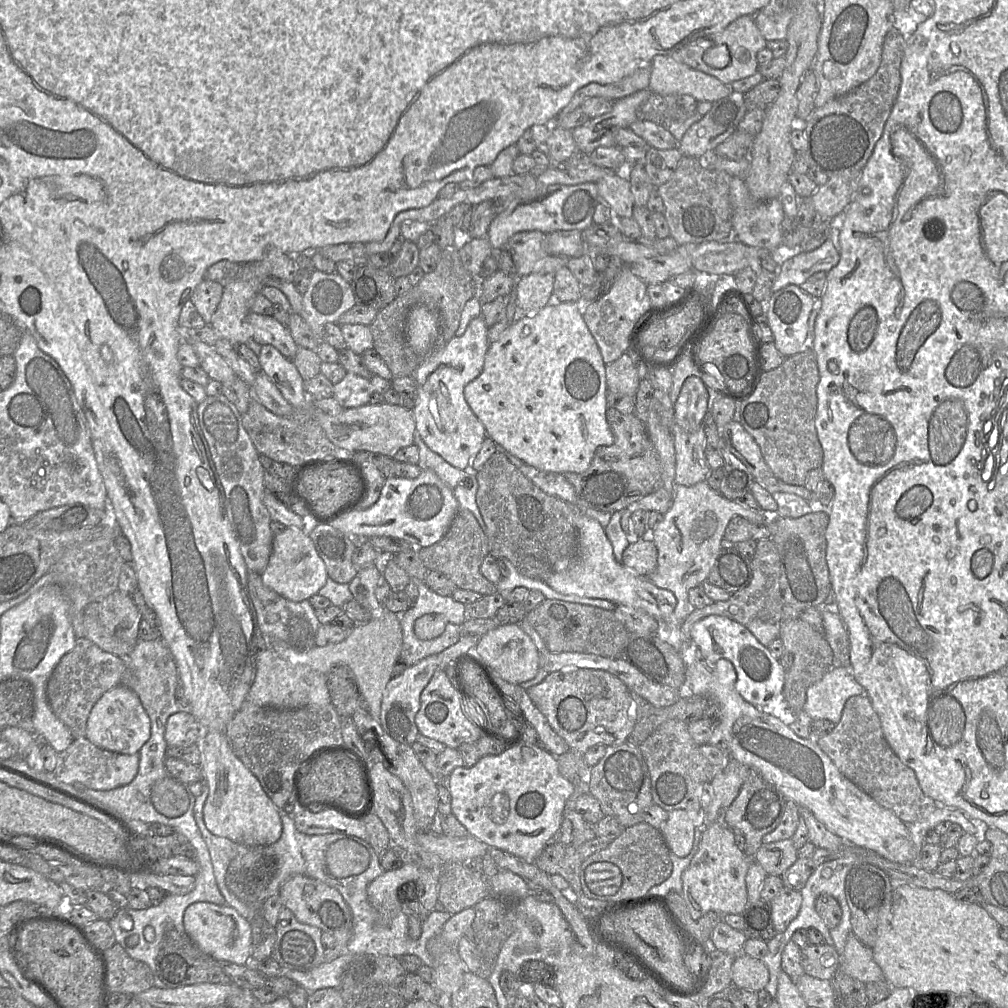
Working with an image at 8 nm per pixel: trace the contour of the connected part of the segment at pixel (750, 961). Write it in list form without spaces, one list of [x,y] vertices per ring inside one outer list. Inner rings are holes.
[[[741,952],[735,957],[731,968],[731,984],[758,992],[765,989],[769,973],[761,959],[753,958]]]

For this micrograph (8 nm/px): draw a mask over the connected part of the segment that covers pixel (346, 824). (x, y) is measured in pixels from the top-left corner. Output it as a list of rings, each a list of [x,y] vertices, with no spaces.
[[[294,808],[292,813],[295,827],[302,833],[309,835],[345,833],[368,842],[368,833],[363,818],[351,816],[338,809],[313,813]]]

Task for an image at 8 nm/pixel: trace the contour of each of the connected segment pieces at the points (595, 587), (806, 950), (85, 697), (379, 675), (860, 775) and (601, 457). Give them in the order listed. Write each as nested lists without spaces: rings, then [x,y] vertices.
[[[581,514],[576,518],[576,527],[578,531],[576,553],[564,564],[559,564],[544,579],[548,586],[562,594],[609,600],[616,605],[642,609],[656,620],[669,619],[677,604],[672,592],[657,587],[647,577],[639,576],[618,563],[604,528],[595,519]]]
[[[825,943],[802,948],[800,958],[804,973],[821,980],[832,981],[841,963],[835,947]]]
[[[76,638],[72,651],[65,654],[53,670],[47,684],[47,698],[54,714],[67,726],[74,739],[86,736],[91,709],[108,690],[120,685],[126,660],[101,650],[87,638]]]
[[[385,608],[376,612],[375,618],[365,624],[357,624],[351,634],[342,642],[323,647],[313,647],[306,652],[298,652],[279,640],[271,641],[271,649],[293,665],[309,666],[325,675],[336,665],[348,666],[369,714],[379,722],[383,692],[393,678],[392,671],[400,658],[402,649],[402,628],[400,616]]]
[[[867,695],[850,697],[834,729],[816,739],[820,749],[847,779],[905,824],[926,819],[938,807],[932,798],[923,793],[914,771],[903,764],[890,748],[884,738],[879,716]]]
[[[612,407],[606,409],[606,420],[614,436],[613,444],[597,447],[589,467],[584,472],[563,474],[575,489],[575,504],[581,511],[622,511],[662,486],[659,456],[645,424],[633,413],[623,414]]]

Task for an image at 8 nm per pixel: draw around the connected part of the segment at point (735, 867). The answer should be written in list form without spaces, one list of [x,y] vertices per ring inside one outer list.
[[[725,823],[703,826],[698,850],[682,873],[682,897],[691,917],[698,919],[709,911],[742,914],[748,903],[745,878],[752,859],[738,848],[734,831]]]

